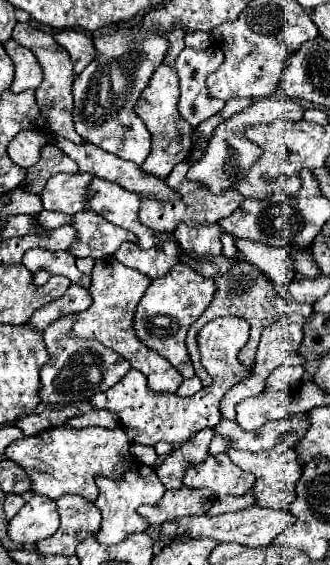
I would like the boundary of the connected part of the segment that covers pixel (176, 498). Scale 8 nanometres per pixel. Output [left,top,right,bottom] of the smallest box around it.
[138,486,216,524]

